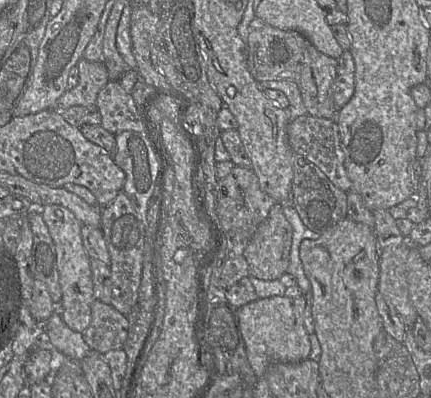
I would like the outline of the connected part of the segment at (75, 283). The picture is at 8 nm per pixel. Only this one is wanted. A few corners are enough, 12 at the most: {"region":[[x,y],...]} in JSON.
{"region":[[37,209],[55,247],[59,314],[83,333],[95,300],[82,223],[69,209]]}

